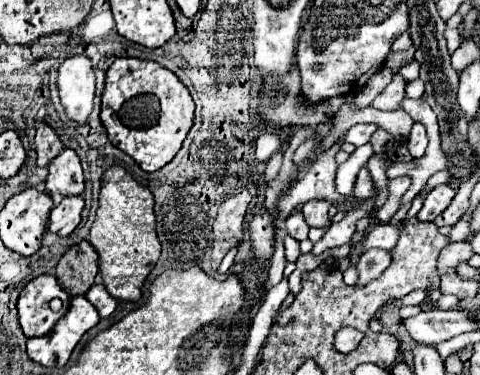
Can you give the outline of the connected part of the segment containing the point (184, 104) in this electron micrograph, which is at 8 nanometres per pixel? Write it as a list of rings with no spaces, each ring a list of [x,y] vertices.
[[[116,59],[104,81],[100,121],[114,147],[128,153],[144,171],[158,171],[180,151],[194,119],[194,101],[182,81],[154,61]]]

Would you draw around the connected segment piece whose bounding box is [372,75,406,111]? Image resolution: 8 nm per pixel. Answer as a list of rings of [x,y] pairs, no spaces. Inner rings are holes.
[[[396,75],[390,85],[372,101],[372,107],[376,109],[384,109],[384,111],[392,111],[392,109],[400,109],[400,101],[404,99],[404,87],[406,81],[402,75]]]

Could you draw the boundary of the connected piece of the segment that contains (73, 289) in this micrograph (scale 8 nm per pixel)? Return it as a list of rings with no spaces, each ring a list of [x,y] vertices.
[[[80,241],[70,247],[56,265],[56,277],[62,289],[74,297],[84,295],[96,279],[98,273],[98,253],[88,241]]]

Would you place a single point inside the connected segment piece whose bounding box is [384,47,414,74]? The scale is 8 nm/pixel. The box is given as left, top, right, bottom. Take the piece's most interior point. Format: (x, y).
(394, 61)

